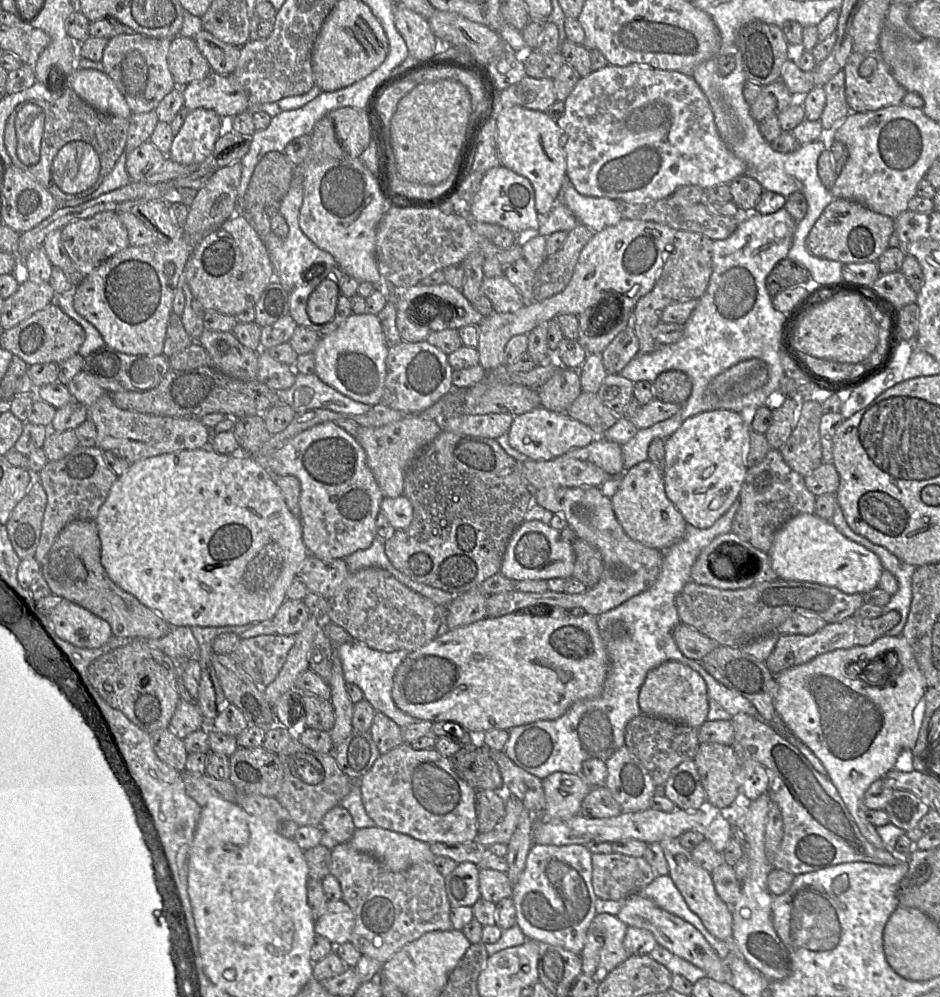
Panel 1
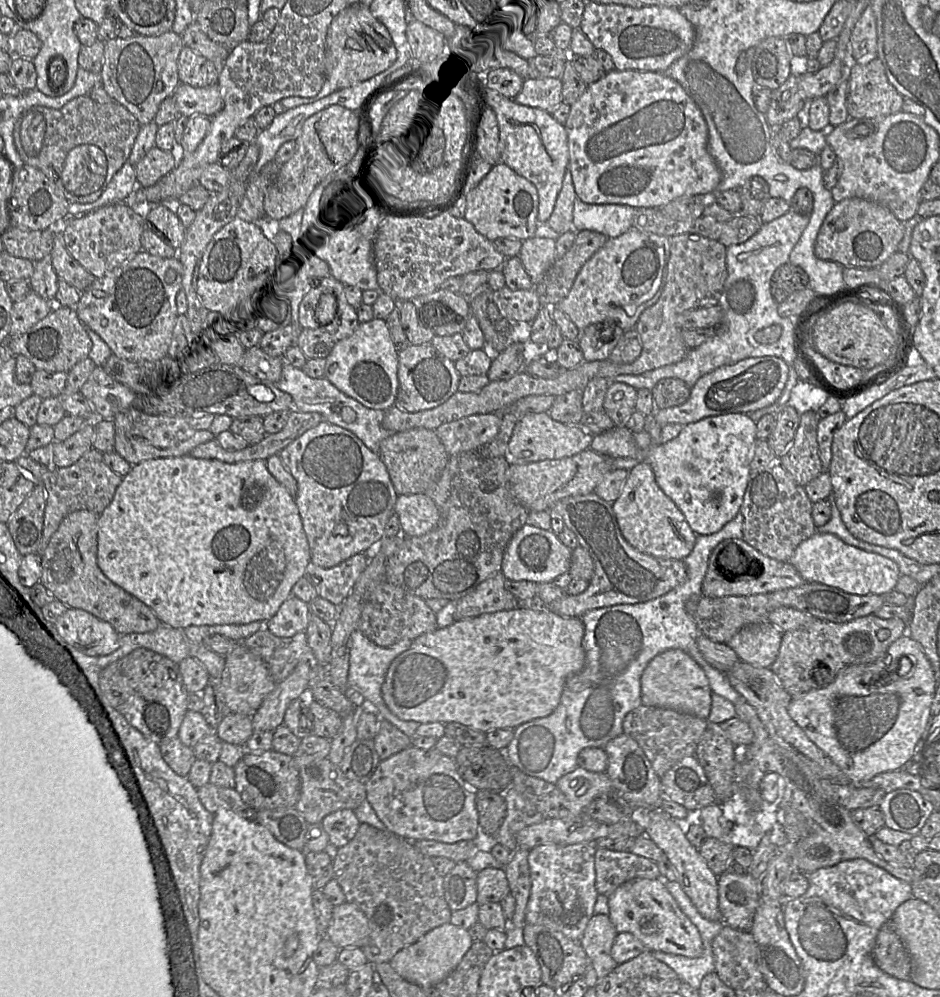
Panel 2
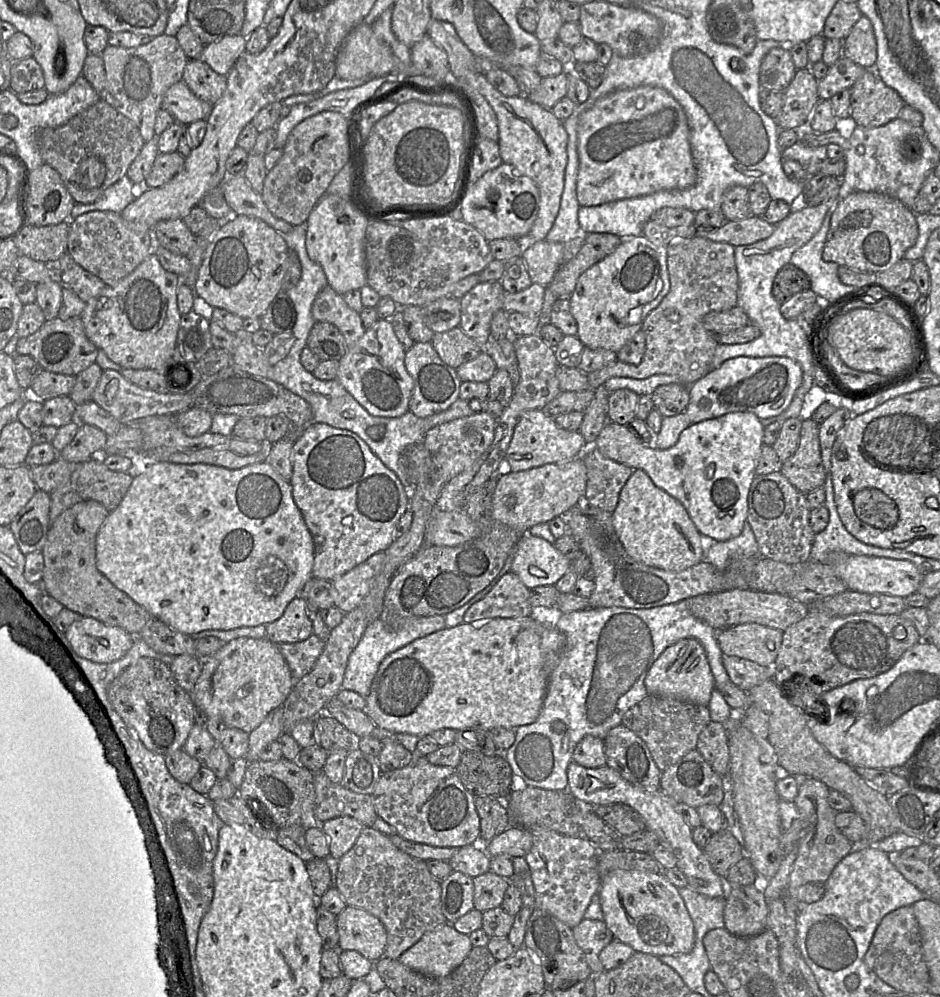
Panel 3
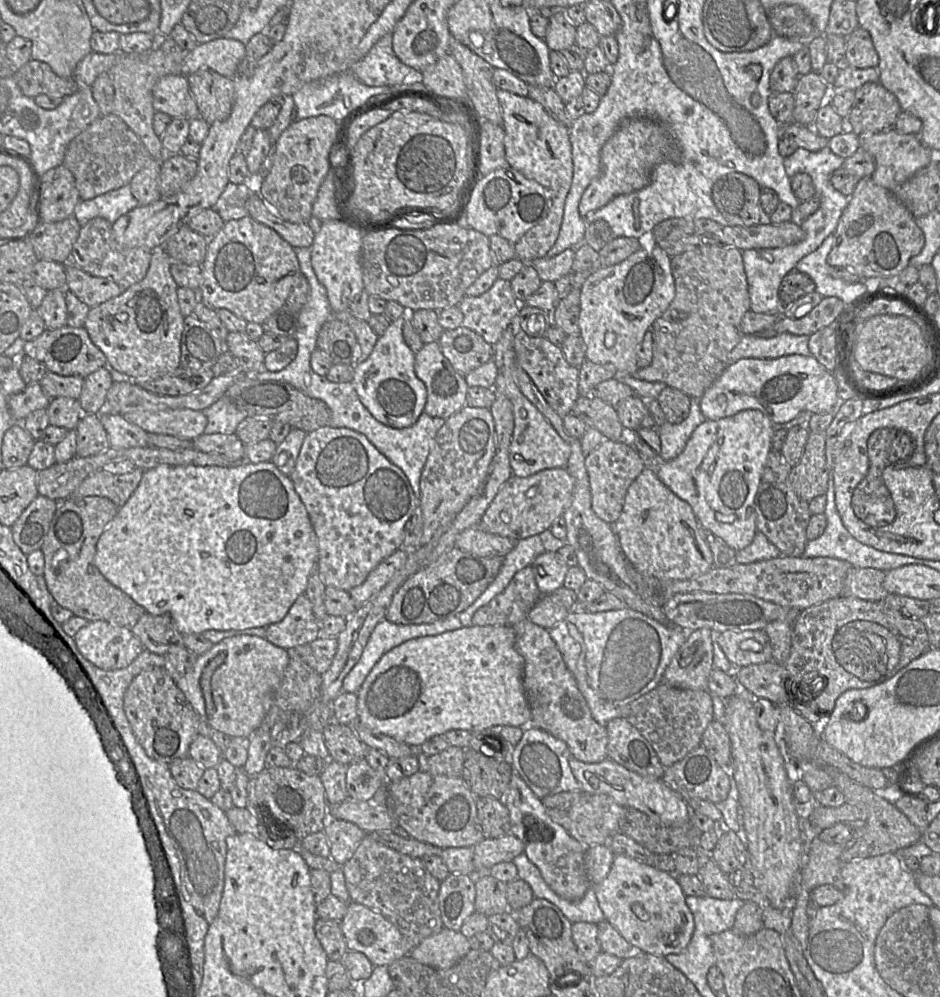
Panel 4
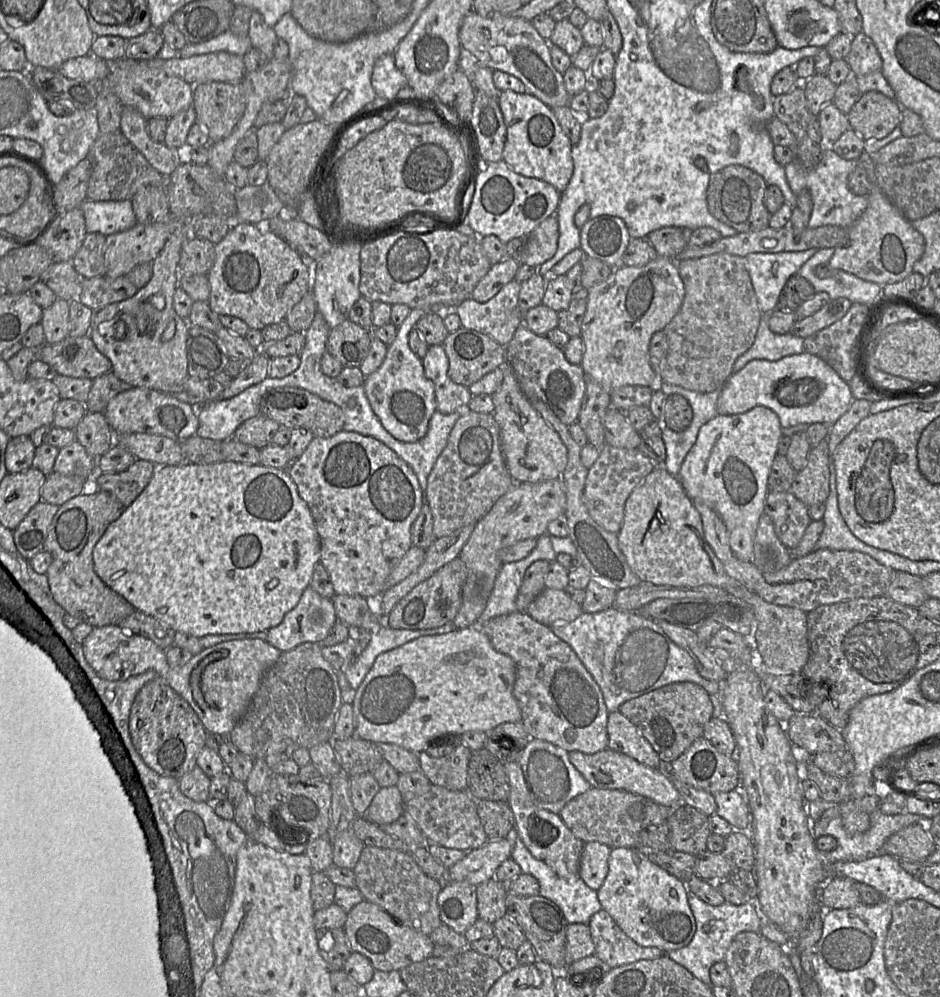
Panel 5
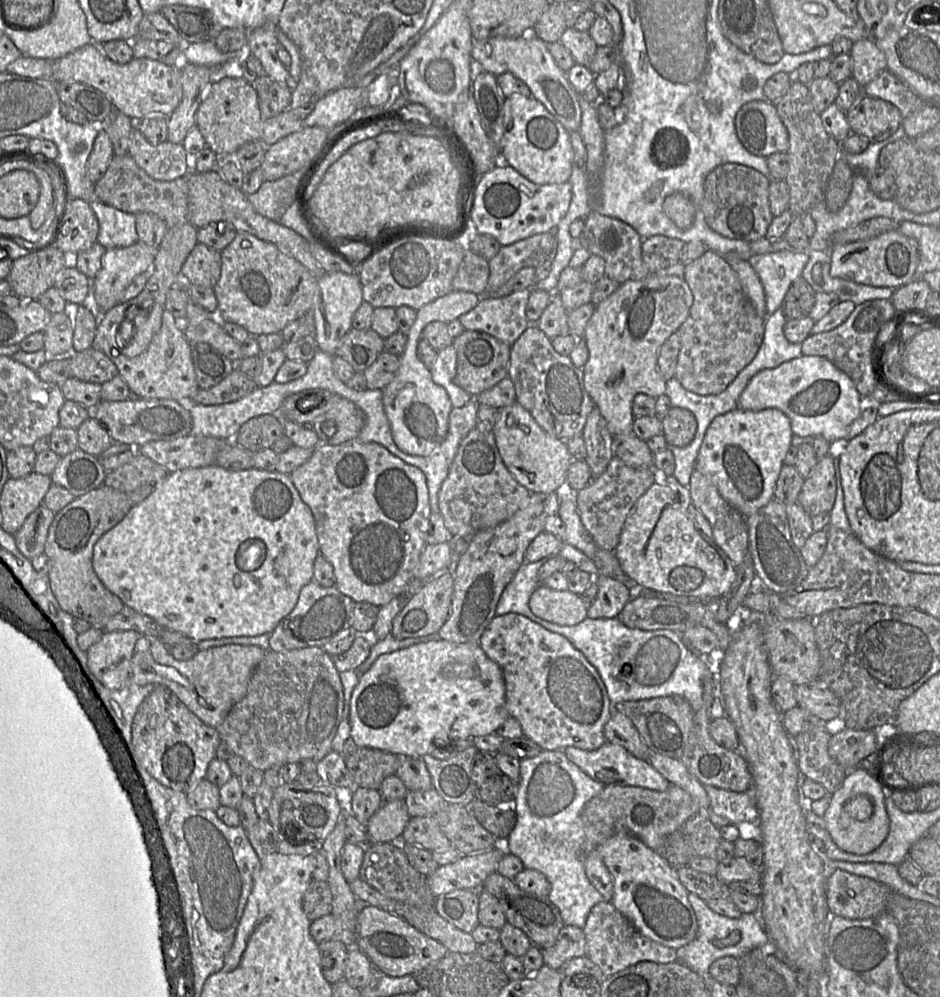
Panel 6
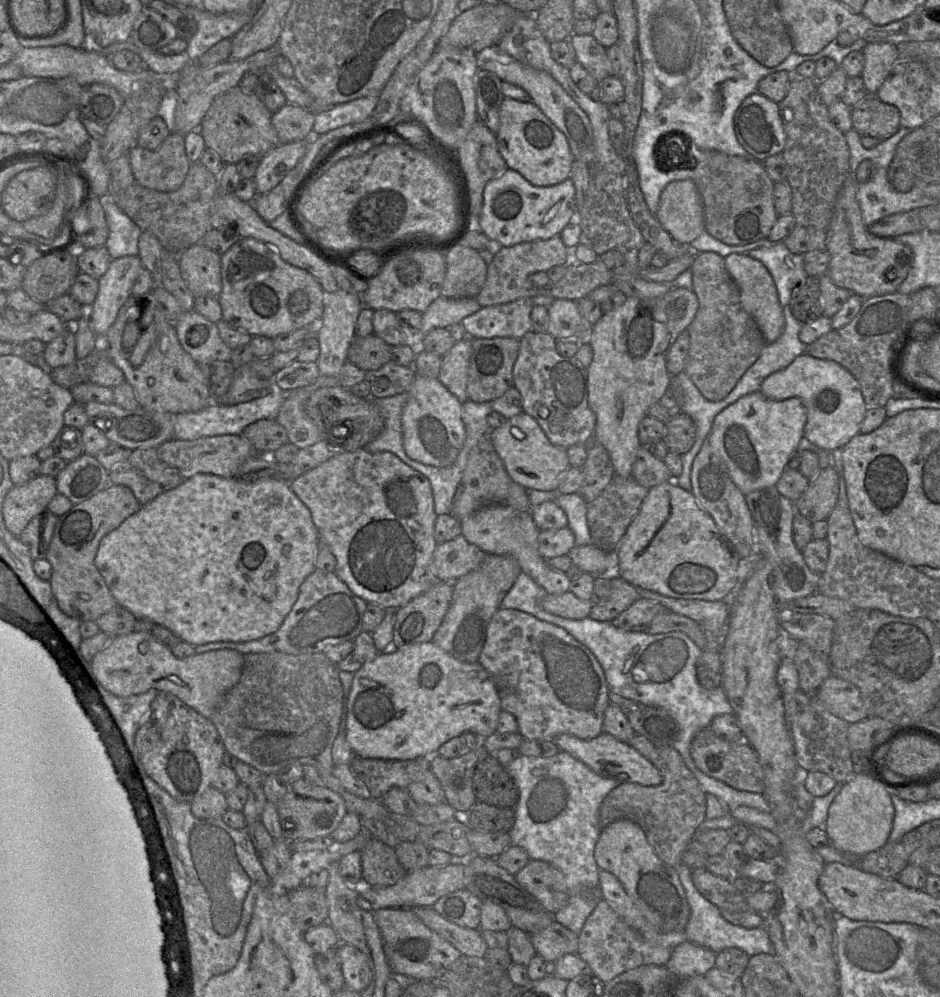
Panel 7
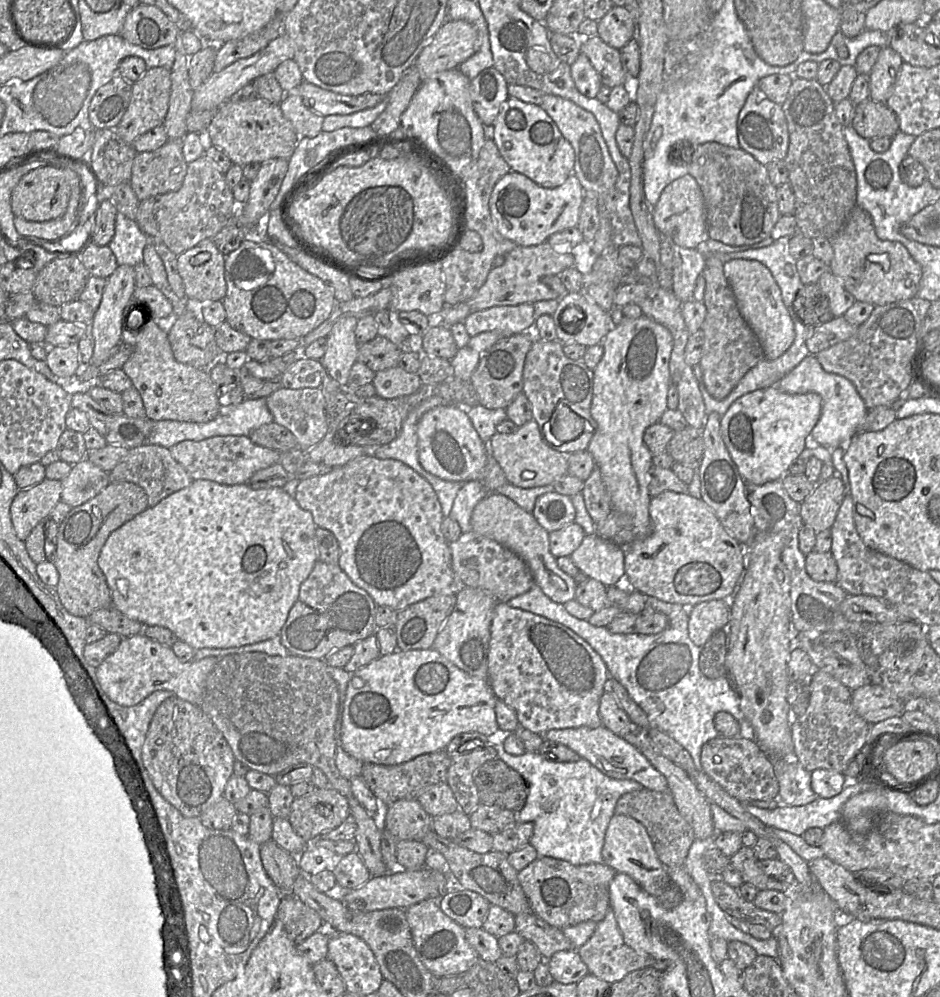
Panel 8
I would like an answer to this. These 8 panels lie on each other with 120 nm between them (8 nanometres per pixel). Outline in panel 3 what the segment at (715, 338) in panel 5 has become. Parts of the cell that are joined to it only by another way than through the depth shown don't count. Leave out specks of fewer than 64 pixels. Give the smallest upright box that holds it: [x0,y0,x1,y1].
[587,237,738,389]

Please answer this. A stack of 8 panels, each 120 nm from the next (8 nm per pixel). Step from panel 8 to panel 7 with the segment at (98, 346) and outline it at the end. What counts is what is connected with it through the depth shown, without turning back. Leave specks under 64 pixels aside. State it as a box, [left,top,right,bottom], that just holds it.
[88,256,143,338]

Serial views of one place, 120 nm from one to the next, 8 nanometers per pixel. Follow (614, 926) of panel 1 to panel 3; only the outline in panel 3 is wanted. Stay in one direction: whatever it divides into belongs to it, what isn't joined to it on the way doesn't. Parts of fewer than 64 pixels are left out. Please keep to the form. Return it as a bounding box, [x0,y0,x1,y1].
[572,919,614,976]

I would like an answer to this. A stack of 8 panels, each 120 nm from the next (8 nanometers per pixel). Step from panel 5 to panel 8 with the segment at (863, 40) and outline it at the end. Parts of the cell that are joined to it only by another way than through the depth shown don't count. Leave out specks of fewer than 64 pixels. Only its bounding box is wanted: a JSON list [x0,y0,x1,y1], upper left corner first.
[869,46,903,103]

